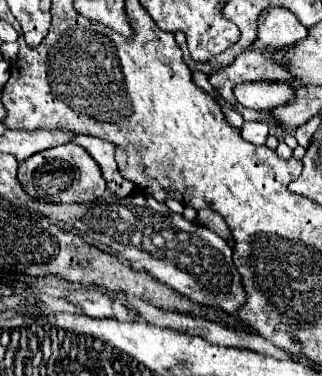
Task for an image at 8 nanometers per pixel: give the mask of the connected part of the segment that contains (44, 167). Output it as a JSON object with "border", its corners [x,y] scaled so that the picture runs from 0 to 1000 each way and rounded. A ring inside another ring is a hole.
{"border":[[[196,380],[78,423],[59,434],[53,471],[84,519],[140,540],[283,540],[332,503],[301,428],[239,380]]]}

